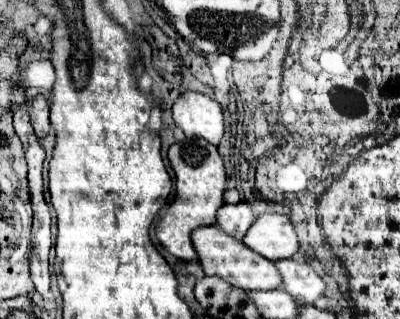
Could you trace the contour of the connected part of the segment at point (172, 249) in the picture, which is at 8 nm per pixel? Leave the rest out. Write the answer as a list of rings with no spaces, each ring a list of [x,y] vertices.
[[[204,140],[174,142],[168,150],[168,160],[176,174],[176,198],[156,226],[156,238],[172,256],[180,260],[198,260],[190,236],[196,228],[216,224],[216,212],[224,206],[226,168],[216,146]]]

